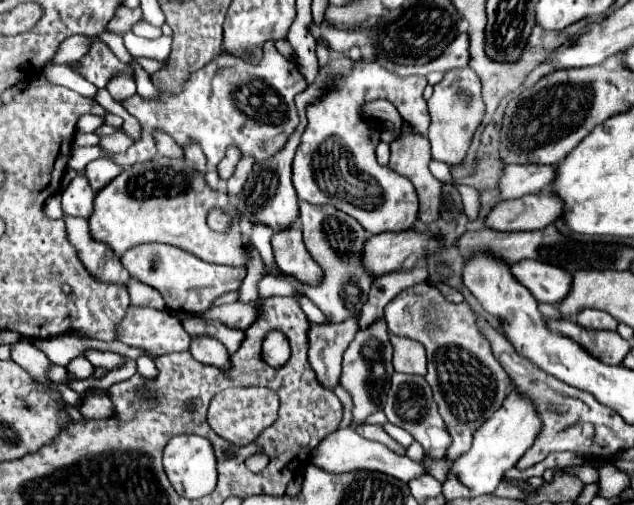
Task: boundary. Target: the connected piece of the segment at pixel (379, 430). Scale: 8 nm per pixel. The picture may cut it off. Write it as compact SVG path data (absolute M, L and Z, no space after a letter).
M360 425L356 431L358 431L362 437L370 439L370 441L384 443L388 449L392 449L392 451L398 453L398 455L404 455L404 451L406 451L400 443L396 443L396 441L394 441L386 431L384 431L382 425Z

